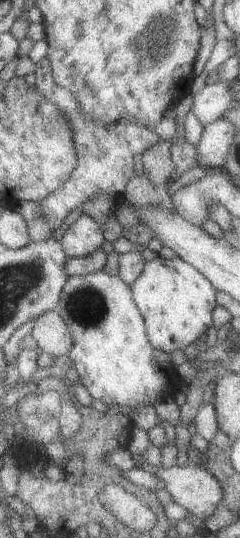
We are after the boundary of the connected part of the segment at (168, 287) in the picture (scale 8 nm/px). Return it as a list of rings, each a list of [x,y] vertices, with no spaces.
[[[157,256],[146,261],[137,279],[130,283],[131,297],[144,323],[149,345],[167,352],[183,349],[212,327],[215,302],[213,286],[188,263],[177,256],[164,259]]]

